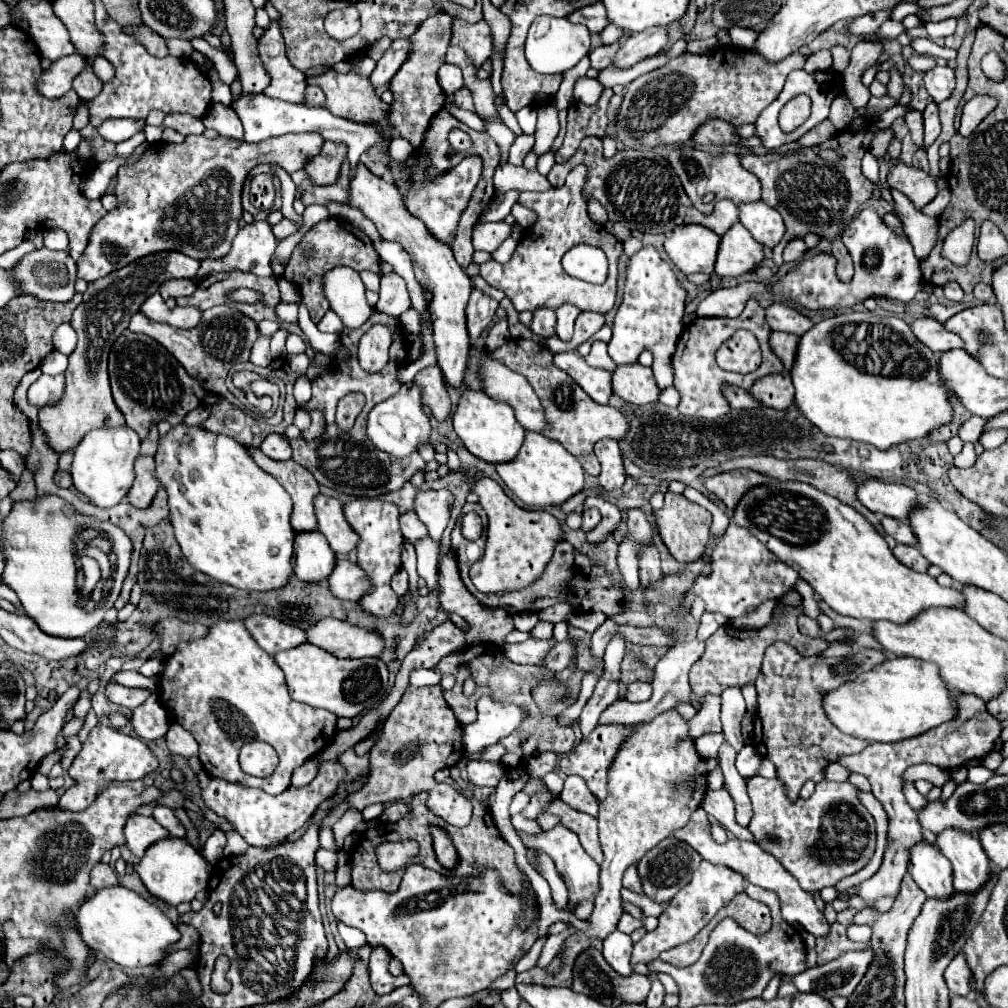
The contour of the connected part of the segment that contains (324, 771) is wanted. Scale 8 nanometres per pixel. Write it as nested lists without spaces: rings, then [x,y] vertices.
[[[320,761],[320,773],[314,777],[310,785],[300,789],[290,787],[280,795],[268,795],[260,789],[234,785],[224,779],[210,777],[206,773],[198,775],[206,805],[218,815],[226,817],[234,825],[234,829],[248,841],[248,845],[256,845],[256,847],[264,847],[274,841],[286,839],[286,835],[300,829],[318,811],[318,807],[336,793],[336,789],[340,787],[342,781],[346,781],[346,777],[348,773],[340,761]]]

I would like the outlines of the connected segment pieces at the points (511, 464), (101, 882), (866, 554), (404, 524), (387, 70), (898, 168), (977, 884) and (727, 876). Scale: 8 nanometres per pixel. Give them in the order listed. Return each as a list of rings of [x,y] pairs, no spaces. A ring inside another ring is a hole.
[[[528,433],[520,453],[516,455],[516,461],[508,461],[508,465],[496,465],[496,471],[520,501],[536,507],[558,505],[584,487],[584,471],[578,459],[572,457],[558,441],[548,441],[548,437],[540,433]]]
[[[96,863],[90,873],[90,885],[98,889],[108,887],[108,885],[118,885],[118,877],[106,863]]]
[[[768,479],[762,485],[756,485],[744,493],[738,501],[732,521],[744,529],[748,529],[760,543],[768,547],[770,553],[780,557],[786,565],[792,565],[800,577],[812,585],[812,589],[820,595],[822,601],[828,603],[836,613],[858,617],[858,619],[886,619],[892,623],[906,623],[916,613],[928,607],[960,607],[964,603],[962,595],[954,587],[940,587],[936,579],[928,573],[918,573],[902,565],[890,551],[884,537],[870,525],[866,517],[862,517],[856,509],[844,505],[842,501],[830,497],[824,491],[818,491],[812,485],[804,485],[800,481],[780,481]]]
[[[404,513],[400,517],[400,529],[402,529],[404,539],[412,545],[416,545],[420,539],[428,537],[428,529],[424,529],[424,523],[418,521],[416,513]]]
[[[396,39],[390,45],[390,49],[382,55],[382,59],[376,63],[376,69],[372,71],[372,75],[370,75],[372,87],[382,87],[382,85],[390,83],[390,79],[396,75],[396,71],[400,69],[404,59],[408,57],[408,51],[410,51],[410,41]]]
[[[896,161],[896,165],[890,167],[888,185],[902,191],[906,197],[910,197],[910,201],[916,205],[916,209],[922,209],[938,193],[934,179],[928,173],[912,167],[912,165],[906,165],[902,161]]]
[[[944,829],[944,833],[938,833],[936,845],[952,863],[956,891],[974,893],[984,887],[990,877],[992,863],[974,833],[960,833],[960,829]]]
[[[702,861],[692,881],[684,889],[680,889],[680,893],[676,893],[676,897],[670,901],[670,907],[658,917],[658,927],[646,933],[638,943],[634,943],[632,961],[630,961],[632,967],[638,963],[650,965],[654,959],[658,959],[662,951],[690,941],[724,905],[728,905],[728,901],[732,901],[732,897],[736,897],[736,893],[742,893],[744,889],[746,889],[746,881],[740,873],[724,865],[712,865],[708,861]]]

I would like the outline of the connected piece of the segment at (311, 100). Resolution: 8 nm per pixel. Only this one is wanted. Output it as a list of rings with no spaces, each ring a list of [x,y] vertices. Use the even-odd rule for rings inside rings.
[[[310,85],[310,87],[306,89],[306,97],[304,97],[302,105],[308,105],[308,107],[324,105],[324,93],[322,93],[322,89],[316,87],[316,85]]]

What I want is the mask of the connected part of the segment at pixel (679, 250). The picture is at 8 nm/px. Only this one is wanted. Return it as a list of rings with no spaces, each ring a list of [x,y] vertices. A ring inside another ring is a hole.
[[[680,225],[664,241],[664,251],[672,263],[684,273],[712,273],[720,235],[704,229],[702,225]]]

